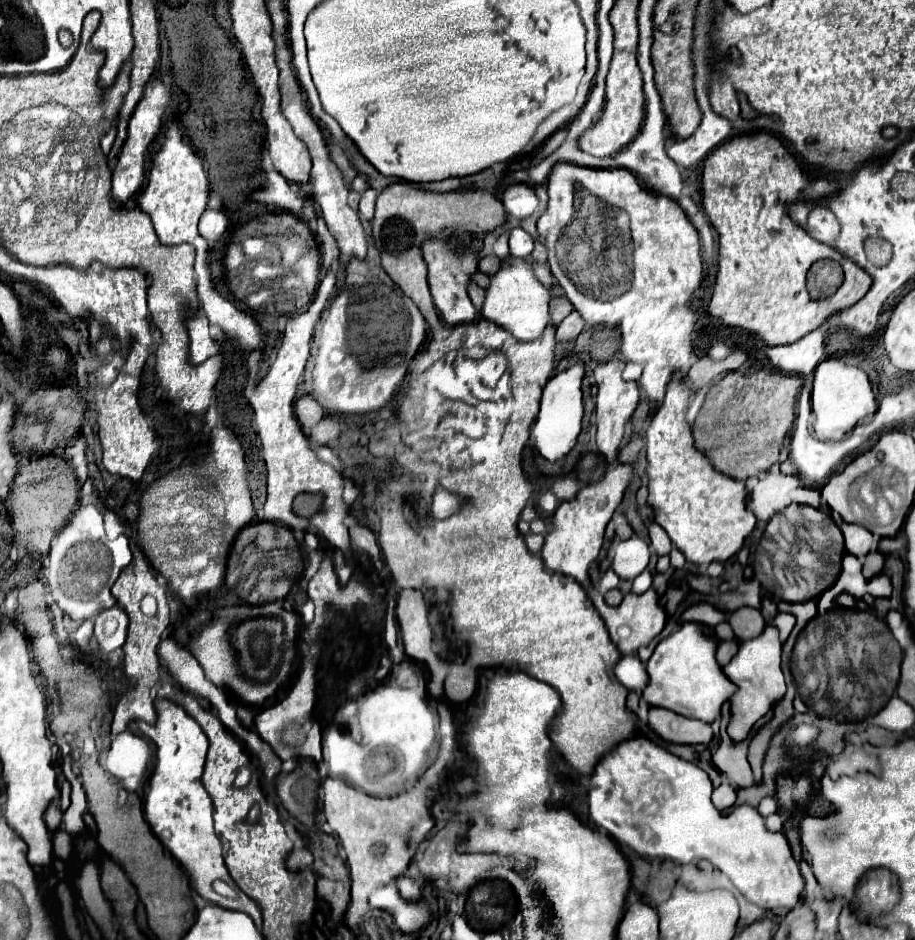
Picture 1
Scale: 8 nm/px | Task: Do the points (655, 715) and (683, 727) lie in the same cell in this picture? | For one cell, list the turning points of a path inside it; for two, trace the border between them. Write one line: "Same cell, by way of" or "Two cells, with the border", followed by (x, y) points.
Same cell, by way of (671, 734)

